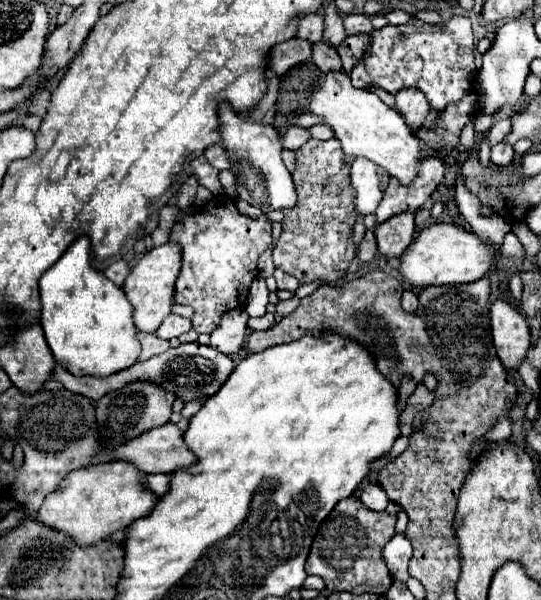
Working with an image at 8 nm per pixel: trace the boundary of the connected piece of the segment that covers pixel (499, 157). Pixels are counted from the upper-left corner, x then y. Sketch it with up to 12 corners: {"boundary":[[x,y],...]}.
{"boundary":[[500,142],[492,148],[492,164],[508,166],[514,148]]}

